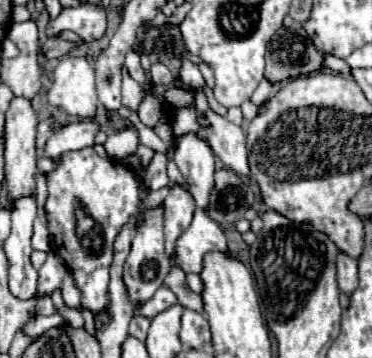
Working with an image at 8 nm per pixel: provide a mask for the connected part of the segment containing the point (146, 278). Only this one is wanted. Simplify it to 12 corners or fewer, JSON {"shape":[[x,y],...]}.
{"shape":[[162,208],[148,210],[124,264],[134,306],[152,298],[172,262]]}

